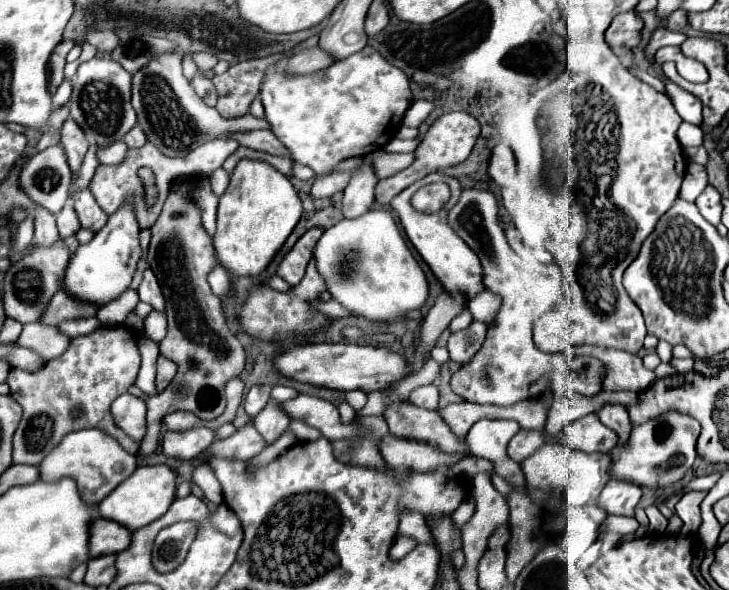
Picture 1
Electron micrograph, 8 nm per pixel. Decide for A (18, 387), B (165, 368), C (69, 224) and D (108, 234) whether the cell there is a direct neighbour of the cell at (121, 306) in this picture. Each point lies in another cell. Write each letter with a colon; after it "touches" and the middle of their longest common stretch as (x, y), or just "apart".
A: touches (113, 325)
B: apart
C: apart
D: touches (113, 299)

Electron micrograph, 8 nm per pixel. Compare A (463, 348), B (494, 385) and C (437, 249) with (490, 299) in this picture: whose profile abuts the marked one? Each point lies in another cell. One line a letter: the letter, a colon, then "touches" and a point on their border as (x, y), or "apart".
A: touches (481, 321)
B: touches (499, 299)
C: touches (475, 295)

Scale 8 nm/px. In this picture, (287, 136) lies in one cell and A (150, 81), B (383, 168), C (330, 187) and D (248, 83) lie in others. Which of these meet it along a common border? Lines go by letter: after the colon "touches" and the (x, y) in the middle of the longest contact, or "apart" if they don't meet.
A: touches (268, 122)
B: touches (373, 151)
C: touches (324, 174)
D: touches (265, 74)

